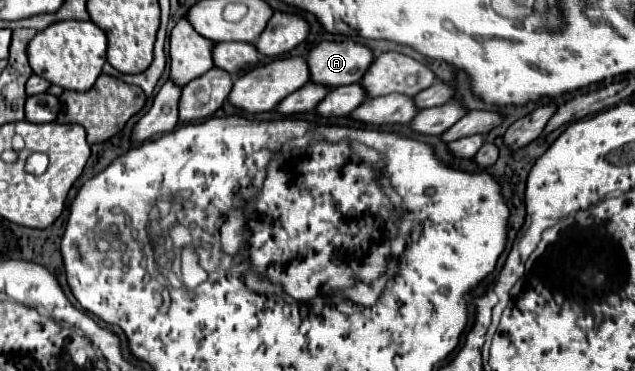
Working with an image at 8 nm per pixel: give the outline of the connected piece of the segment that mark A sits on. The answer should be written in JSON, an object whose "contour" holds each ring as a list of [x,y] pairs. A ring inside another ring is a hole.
{"contour":[[[323,41],[307,55],[309,83],[335,89],[359,83],[373,61],[371,49],[355,41]]]}

